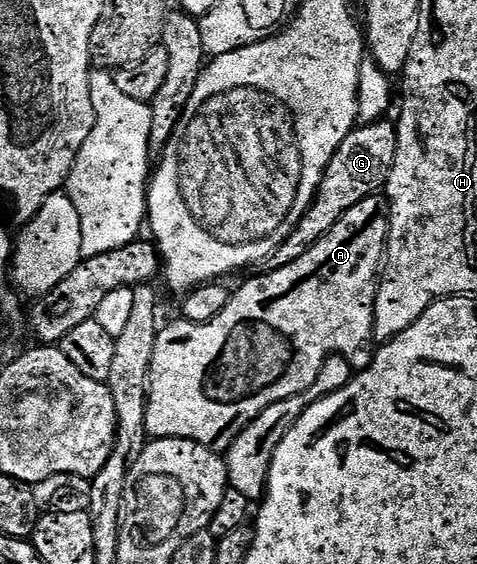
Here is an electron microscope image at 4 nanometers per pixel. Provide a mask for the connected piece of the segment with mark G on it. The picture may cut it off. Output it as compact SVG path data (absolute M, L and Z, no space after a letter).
M381 118L374 124L361 123L353 128L330 158L324 177L316 187L316 196L312 199L312 204L304 212L303 218L296 223L296 228L268 257L267 267L280 268L284 264L294 262L294 258L306 254L308 247L318 242L318 238L322 238L322 234L330 230L330 226L334 226L334 222L338 222L338 218L346 214L350 206L362 202L362 198L379 193L387 181L395 157L396 126L391 119L388 121L388 118Z

